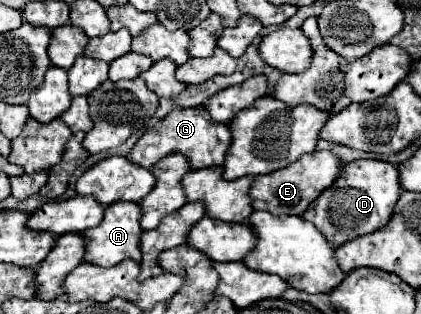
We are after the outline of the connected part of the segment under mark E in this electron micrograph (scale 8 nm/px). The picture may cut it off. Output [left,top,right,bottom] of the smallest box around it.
[250,151,342,215]

